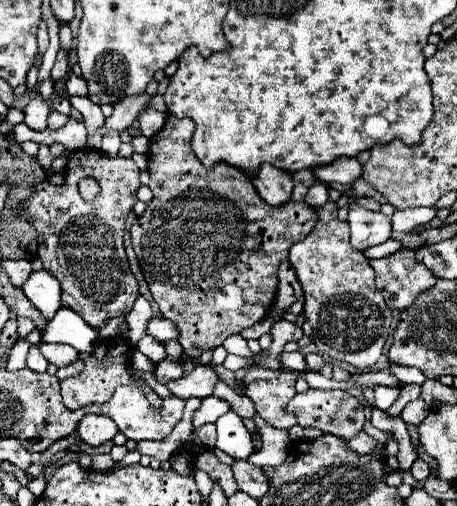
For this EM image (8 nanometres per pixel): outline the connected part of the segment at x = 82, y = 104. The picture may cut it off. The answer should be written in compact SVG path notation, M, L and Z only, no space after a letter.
M72 97L70 103L72 103L72 107L76 107L84 115L84 125L86 125L88 133L94 133L104 127L106 117L100 111L100 105L92 103L88 97Z

